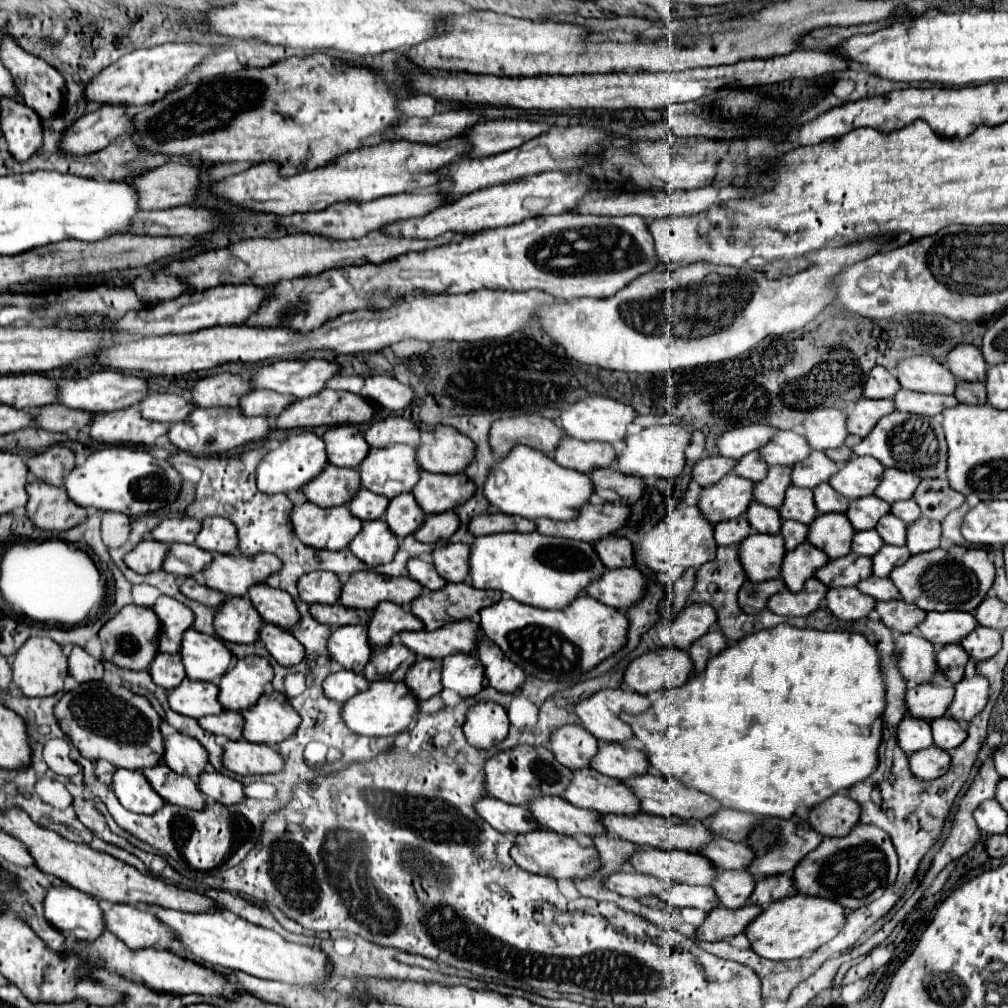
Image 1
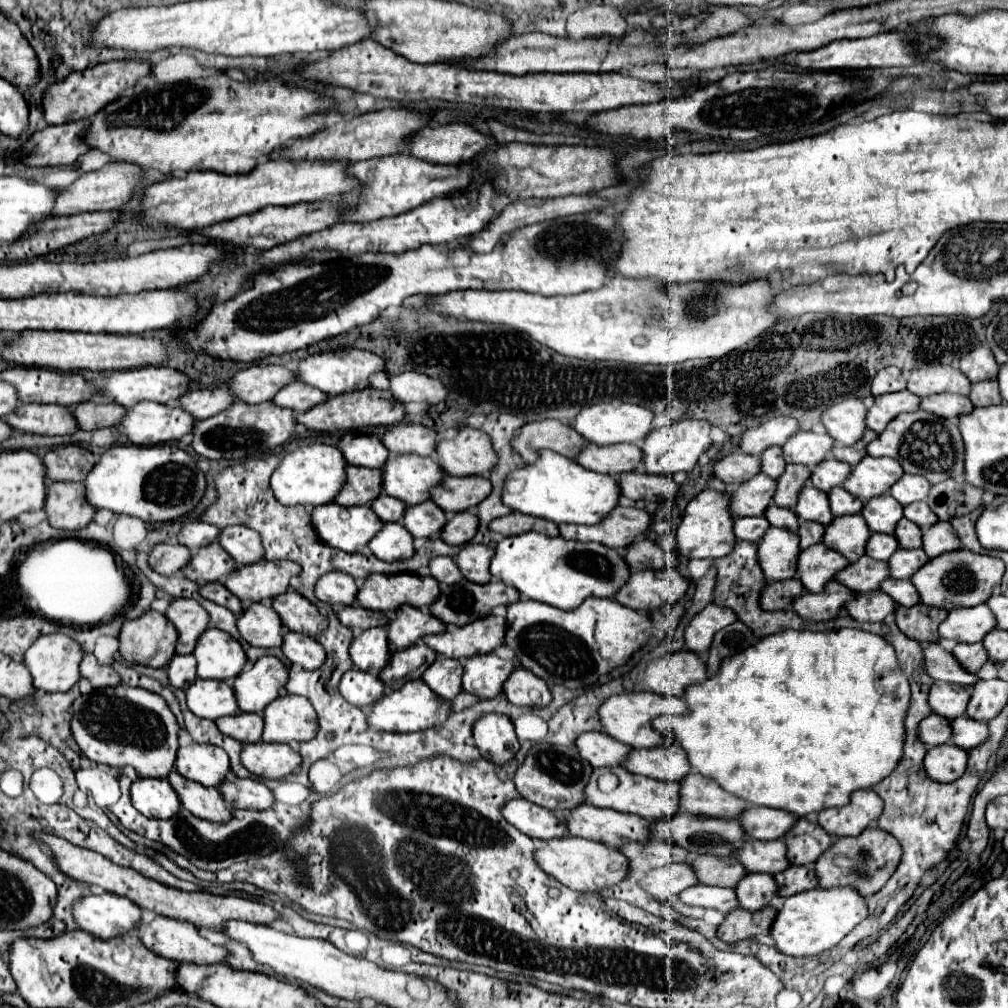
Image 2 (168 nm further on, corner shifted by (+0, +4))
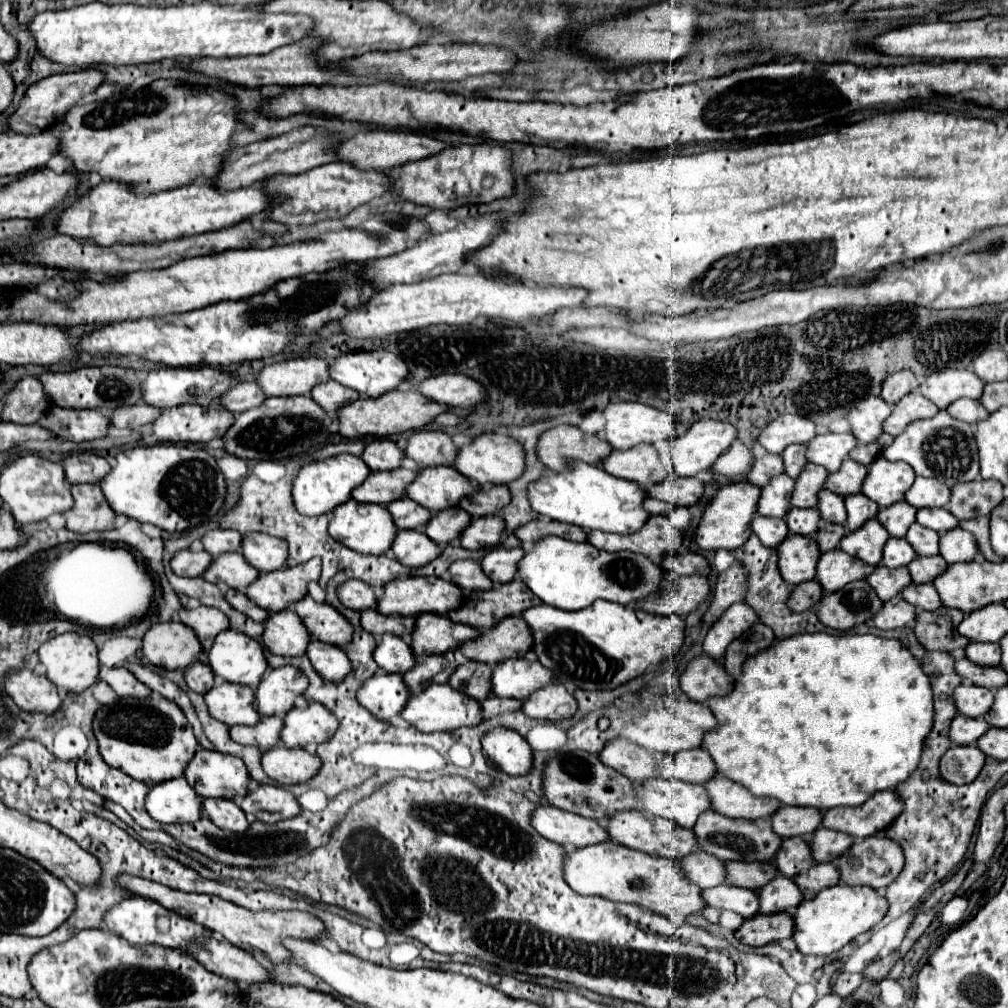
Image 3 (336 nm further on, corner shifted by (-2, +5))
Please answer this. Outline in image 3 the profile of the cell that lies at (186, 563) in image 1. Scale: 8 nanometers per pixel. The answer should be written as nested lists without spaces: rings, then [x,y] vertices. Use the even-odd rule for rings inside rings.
[[[225,552],[213,558],[211,566],[201,574],[201,578],[243,592],[245,586],[249,586],[249,582],[257,578],[257,574],[259,572],[253,566],[249,566],[245,558],[241,558],[241,552]]]

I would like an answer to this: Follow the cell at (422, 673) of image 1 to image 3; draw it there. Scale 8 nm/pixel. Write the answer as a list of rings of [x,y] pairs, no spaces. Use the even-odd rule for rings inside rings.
[[[469,660],[455,668],[447,684],[475,700],[483,700],[489,696],[489,670],[491,670],[489,664]]]

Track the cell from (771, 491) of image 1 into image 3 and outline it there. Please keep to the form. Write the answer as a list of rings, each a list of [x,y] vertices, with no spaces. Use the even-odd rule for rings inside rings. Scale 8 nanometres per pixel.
[[[805,464],[803,472],[795,480],[795,490],[791,494],[791,506],[797,508],[815,508],[817,490],[823,488],[827,470],[817,464]]]

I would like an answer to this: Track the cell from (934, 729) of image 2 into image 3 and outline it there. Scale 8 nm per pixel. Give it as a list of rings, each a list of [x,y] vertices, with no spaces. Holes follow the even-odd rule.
[[[957,714],[949,724],[949,740],[953,744],[973,744],[987,728],[989,728],[989,724],[985,720],[979,722],[975,718]]]

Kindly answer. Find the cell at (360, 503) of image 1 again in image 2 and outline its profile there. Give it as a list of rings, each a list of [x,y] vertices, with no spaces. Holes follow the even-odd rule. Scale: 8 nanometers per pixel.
[[[379,495],[373,503],[371,503],[373,511],[377,513],[377,517],[383,521],[383,523],[399,523],[403,521],[403,511],[407,511],[407,505],[399,499],[391,499],[389,495]]]

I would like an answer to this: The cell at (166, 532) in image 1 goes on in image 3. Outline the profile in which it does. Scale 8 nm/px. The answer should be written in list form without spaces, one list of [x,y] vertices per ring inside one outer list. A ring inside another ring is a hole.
[[[217,528],[217,530],[209,530],[201,538],[201,542],[203,542],[203,548],[211,556],[217,556],[217,554],[225,554],[225,552],[239,550],[239,546],[241,546],[241,534],[237,534],[235,530]]]

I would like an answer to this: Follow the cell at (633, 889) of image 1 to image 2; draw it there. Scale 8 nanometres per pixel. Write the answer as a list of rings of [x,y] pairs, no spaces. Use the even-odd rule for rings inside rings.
[[[669,863],[661,869],[651,871],[645,877],[643,887],[649,891],[651,897],[659,901],[667,901],[671,897],[677,897],[683,889],[697,885],[699,879],[689,863]]]

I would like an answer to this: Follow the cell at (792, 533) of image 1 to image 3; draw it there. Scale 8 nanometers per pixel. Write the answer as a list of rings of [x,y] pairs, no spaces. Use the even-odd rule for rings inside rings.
[[[825,524],[825,526],[821,526],[817,530],[815,542],[817,542],[821,552],[833,550],[833,548],[837,548],[839,540],[843,538],[843,534],[845,534],[845,526],[841,526],[841,524]]]

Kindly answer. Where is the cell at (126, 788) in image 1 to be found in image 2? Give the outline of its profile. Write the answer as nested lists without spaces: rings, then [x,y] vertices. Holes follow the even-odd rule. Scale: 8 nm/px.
[[[137,779],[131,787],[133,807],[149,819],[169,819],[181,809],[179,797],[171,791],[167,779]]]

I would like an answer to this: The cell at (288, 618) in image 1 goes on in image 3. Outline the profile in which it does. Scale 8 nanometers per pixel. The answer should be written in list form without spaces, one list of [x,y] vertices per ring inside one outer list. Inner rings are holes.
[[[305,596],[289,604],[287,608],[293,610],[301,618],[309,634],[321,642],[327,642],[333,646],[345,646],[343,642],[349,642],[353,634],[353,628],[349,626],[349,622],[333,606],[325,602],[317,604],[313,598]]]

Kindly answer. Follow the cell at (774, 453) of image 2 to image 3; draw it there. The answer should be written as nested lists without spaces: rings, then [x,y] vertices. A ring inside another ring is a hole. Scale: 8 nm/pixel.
[[[787,446],[781,452],[783,458],[783,466],[785,466],[785,474],[791,478],[797,478],[797,474],[801,474],[803,466],[805,466],[805,446]]]

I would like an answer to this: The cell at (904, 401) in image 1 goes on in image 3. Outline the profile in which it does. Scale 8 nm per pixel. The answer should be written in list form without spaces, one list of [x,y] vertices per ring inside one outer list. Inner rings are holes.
[[[959,398],[957,402],[951,402],[945,410],[947,410],[949,416],[953,416],[957,420],[963,420],[963,422],[969,422],[969,424],[975,424],[981,418],[989,416],[989,412],[981,406],[981,402],[971,400],[971,398]]]

